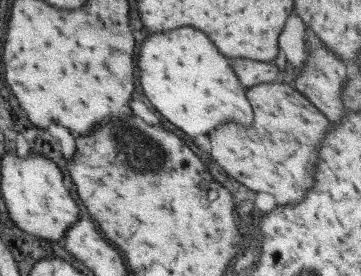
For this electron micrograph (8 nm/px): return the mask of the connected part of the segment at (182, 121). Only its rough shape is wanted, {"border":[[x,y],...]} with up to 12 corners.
{"border":[[191,26],[151,34],[139,84],[189,136],[253,122],[225,56]]}

